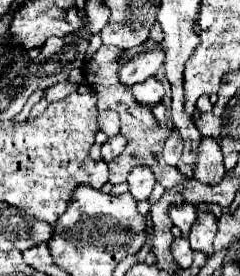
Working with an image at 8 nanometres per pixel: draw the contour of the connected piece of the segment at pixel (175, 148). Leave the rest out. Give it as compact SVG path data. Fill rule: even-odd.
M173 133L167 143L165 143L165 149L163 149L163 157L169 165L177 165L179 159L181 159L181 153L183 153L183 143L181 143L181 135L179 133Z

